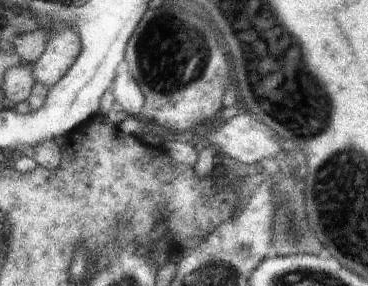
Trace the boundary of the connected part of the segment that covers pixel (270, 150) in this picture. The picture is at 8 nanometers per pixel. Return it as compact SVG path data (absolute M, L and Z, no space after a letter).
M244 110L233 116L233 118L227 122L223 122L221 126L213 128L213 132L211 132L210 126L209 124L202 128L205 133L209 130L209 136L203 136L203 138L205 138L205 140L207 138L212 144L215 144L215 146L219 146L219 151L222 156L229 156L240 163L260 163L264 158L276 159L278 155L286 153L286 146L283 145L286 139L279 138L269 126L265 126L261 121L256 121Z

